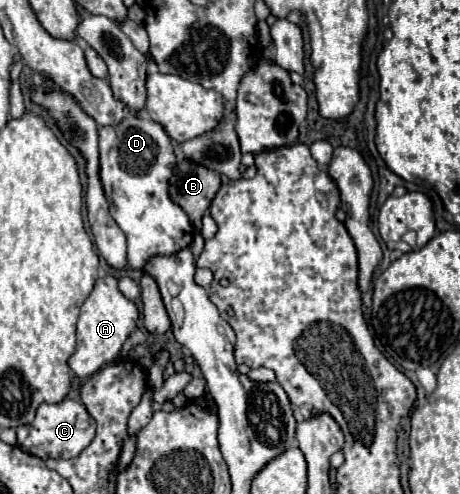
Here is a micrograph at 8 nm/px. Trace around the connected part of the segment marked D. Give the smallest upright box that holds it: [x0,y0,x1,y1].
[98,117,194,269]

